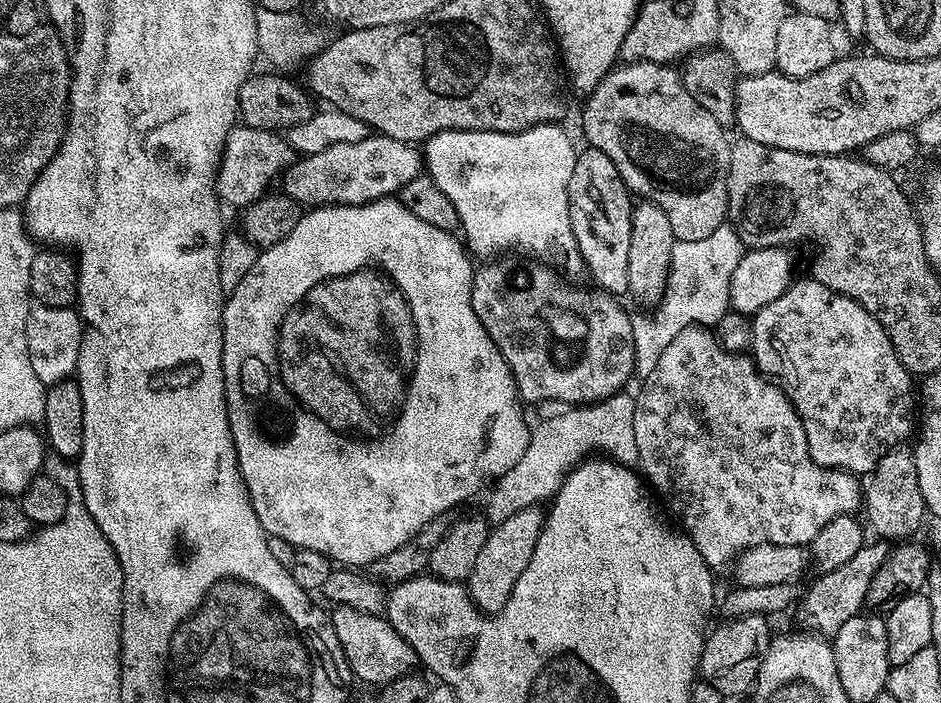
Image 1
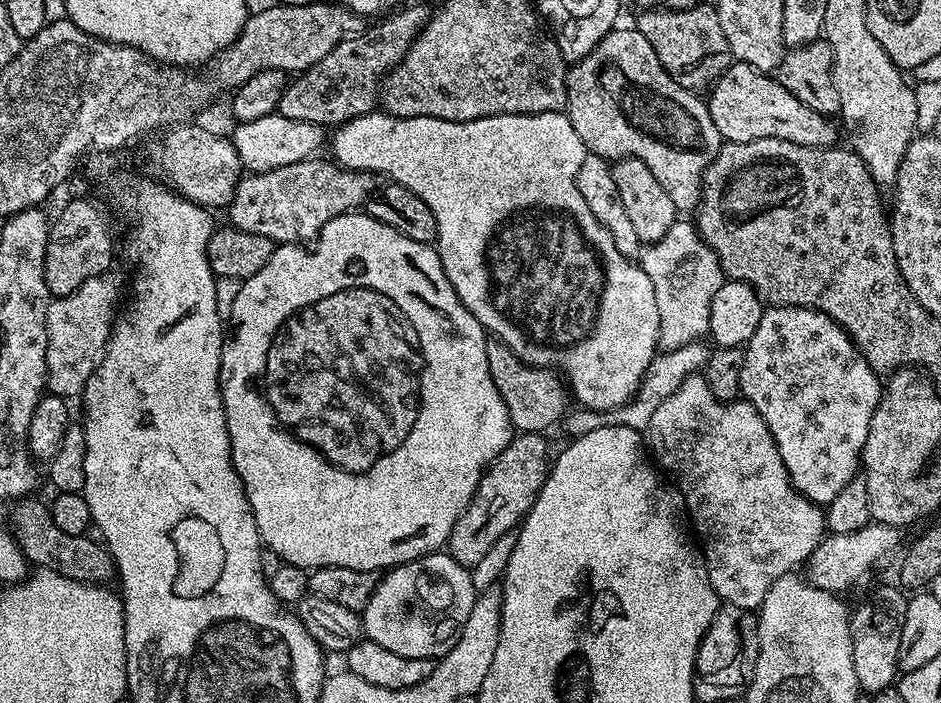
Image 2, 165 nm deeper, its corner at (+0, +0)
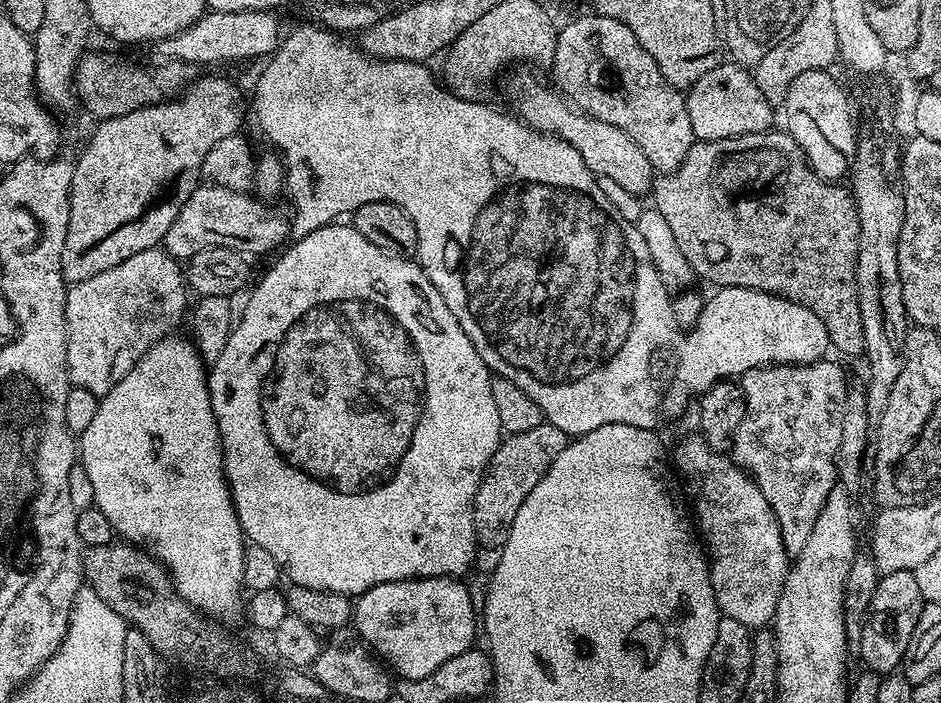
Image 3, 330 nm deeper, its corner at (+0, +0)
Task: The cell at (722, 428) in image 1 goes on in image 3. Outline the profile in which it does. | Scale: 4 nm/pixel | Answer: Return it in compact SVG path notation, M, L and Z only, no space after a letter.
M695 438L696 440L684 440L676 448L676 456L674 452L674 468L677 473L684 475L684 480L688 483L688 488L692 491L692 500L696 503L696 512L694 508L694 520L698 525L699 535L702 537L703 543L706 545L707 555L710 557L710 567L712 569L712 585L714 586L714 598L718 602L721 613L727 619L734 622L742 622L742 626L746 626L749 630L764 630L771 625L772 620L776 617L776 607L778 606L778 598L782 594L782 586L784 580L788 576L788 569L790 567L790 557L788 551L784 548L782 542L782 534L780 527L776 521L774 510L770 510L770 502L766 502L766 498L762 498L762 490L758 490L758 486L752 481L751 476L735 463L731 455L717 452L716 449L702 438Z

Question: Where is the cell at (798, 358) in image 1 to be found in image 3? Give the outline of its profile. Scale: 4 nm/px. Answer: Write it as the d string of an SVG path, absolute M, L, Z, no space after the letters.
M825 358L816 360L812 364L769 364L767 368L755 368L744 373L742 387L744 389L744 417L738 426L735 438L732 440L730 455L733 461L751 476L752 481L758 486L758 490L762 490L762 498L766 498L766 502L770 502L770 510L774 510L776 515L784 548L788 551L789 557L795 558L802 550L802 546L806 546L806 538L810 535L810 530L814 527L814 521L818 519L818 514L822 510L822 505L826 502L830 490L837 487L838 484L836 478L836 455L838 454L838 442L842 442L840 412L844 409L850 381L844 377L843 370L831 358Z

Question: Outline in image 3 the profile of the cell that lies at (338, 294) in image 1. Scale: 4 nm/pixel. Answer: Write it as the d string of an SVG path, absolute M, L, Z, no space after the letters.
M348 222L327 224L292 243L275 257L277 260L257 282L256 289L254 284L247 293L244 313L241 316L239 313L218 362L210 365L208 372L210 402L224 447L224 477L228 479L232 504L245 537L274 554L274 562L278 562L281 573L287 579L289 576L292 584L337 592L349 598L360 596L382 582L422 576L463 577L478 549L472 503L480 479L502 439L498 409L492 397L493 373L488 371L478 350L474 350L474 342L466 338L466 330L458 326L458 318L450 314L450 306L446 306L442 294L438 294L434 282L430 282L415 259L383 252L366 242Z

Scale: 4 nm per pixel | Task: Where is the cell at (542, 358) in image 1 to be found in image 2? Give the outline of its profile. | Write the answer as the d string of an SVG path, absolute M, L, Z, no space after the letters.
M495 338L488 340L486 362L490 366L490 378L494 378L494 386L498 394L502 394L502 402L506 402L510 422L517 433L547 433L547 428L552 423L555 425L564 415L564 403L570 400L570 396L566 391L565 381L553 369L523 364L501 340Z

